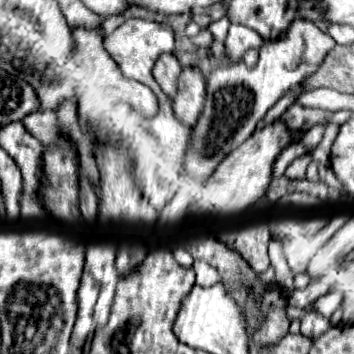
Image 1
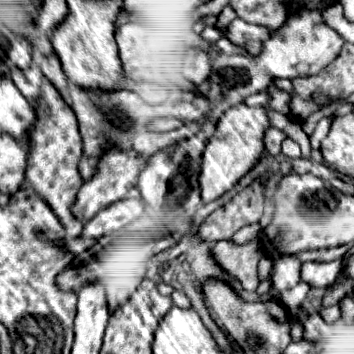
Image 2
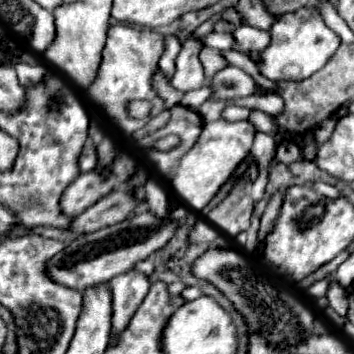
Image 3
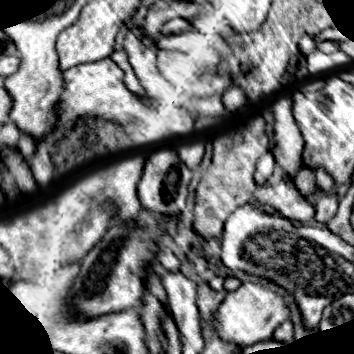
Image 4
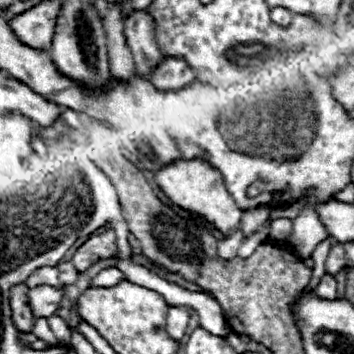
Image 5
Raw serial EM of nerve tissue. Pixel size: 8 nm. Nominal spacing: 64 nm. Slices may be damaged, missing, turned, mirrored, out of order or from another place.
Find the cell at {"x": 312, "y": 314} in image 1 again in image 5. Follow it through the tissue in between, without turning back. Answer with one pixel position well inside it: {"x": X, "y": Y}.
{"x": 44, "y": 300}

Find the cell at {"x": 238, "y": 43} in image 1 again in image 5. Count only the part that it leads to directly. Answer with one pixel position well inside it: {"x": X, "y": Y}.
{"x": 327, "y": 288}

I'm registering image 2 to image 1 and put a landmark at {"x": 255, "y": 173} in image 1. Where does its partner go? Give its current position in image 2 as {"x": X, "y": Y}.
{"x": 255, "y": 140}

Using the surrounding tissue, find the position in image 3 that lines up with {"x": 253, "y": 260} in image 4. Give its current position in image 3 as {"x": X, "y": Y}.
{"x": 216, "y": 280}

